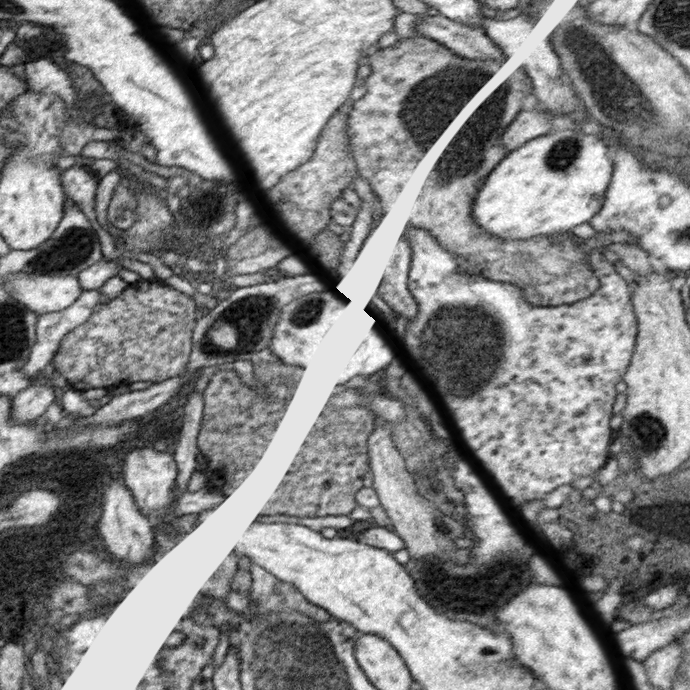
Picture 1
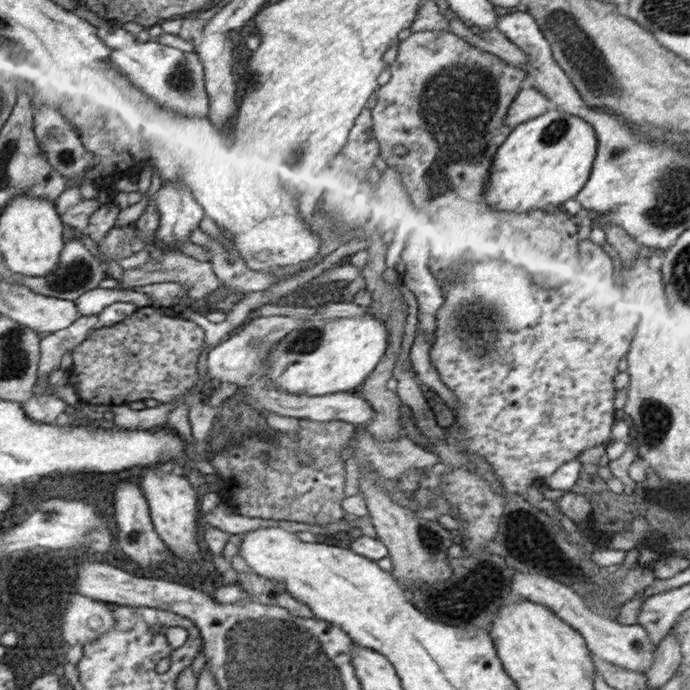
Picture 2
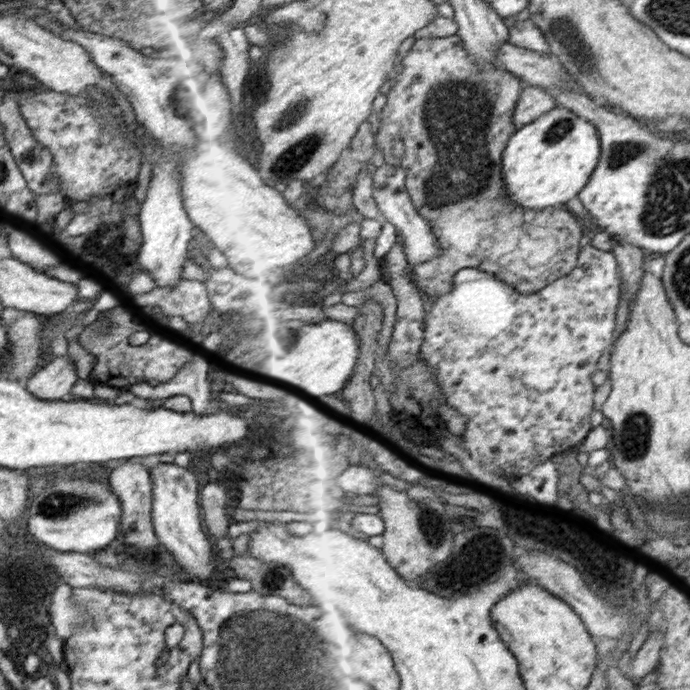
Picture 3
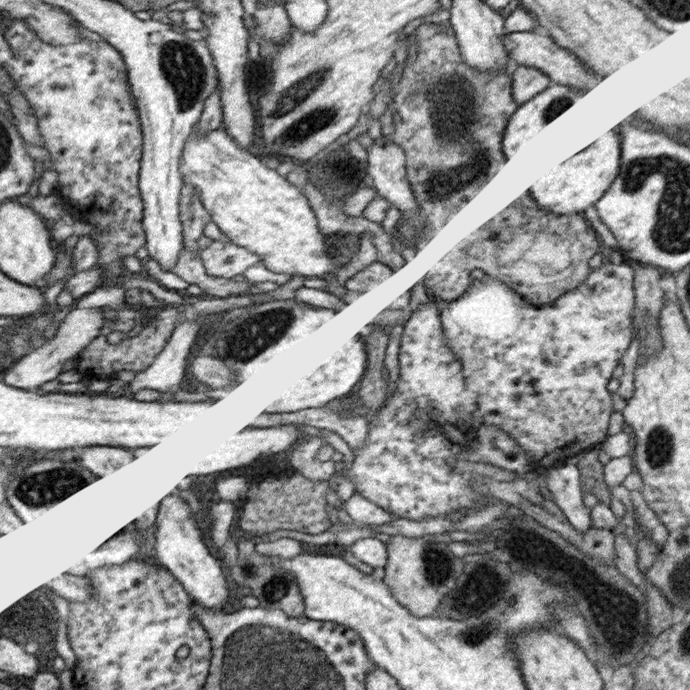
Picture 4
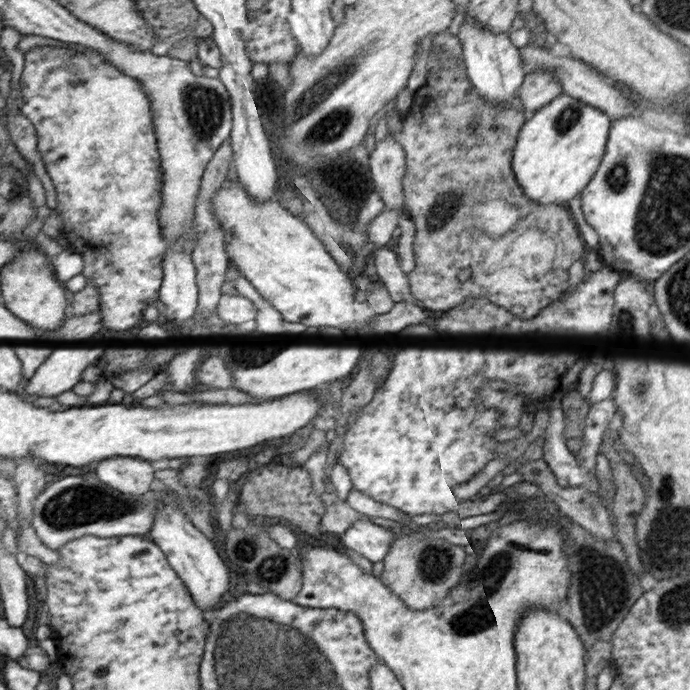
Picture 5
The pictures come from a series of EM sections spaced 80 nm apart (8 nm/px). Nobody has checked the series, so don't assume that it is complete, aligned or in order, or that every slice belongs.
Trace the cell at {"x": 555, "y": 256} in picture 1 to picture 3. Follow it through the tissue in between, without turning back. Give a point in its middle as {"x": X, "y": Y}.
{"x": 464, "y": 117}

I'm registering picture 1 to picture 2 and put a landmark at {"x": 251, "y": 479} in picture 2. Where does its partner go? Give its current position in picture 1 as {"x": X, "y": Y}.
{"x": 243, "y": 459}

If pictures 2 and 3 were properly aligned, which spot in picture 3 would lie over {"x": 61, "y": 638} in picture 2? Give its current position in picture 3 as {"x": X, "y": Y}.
{"x": 57, "y": 636}

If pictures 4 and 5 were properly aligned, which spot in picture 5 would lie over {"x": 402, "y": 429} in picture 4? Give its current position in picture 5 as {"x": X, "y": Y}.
{"x": 403, "y": 418}

